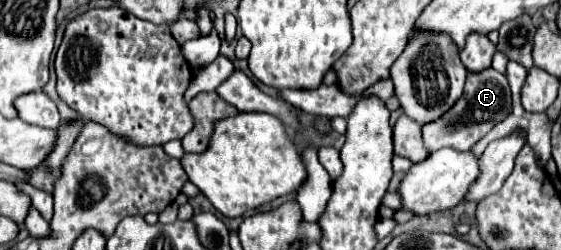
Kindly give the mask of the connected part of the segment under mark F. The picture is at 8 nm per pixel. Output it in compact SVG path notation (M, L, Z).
M493 67L479 73L469 73L463 95L455 101L455 107L447 115L435 119L435 123L423 125L423 143L429 153L451 147L455 151L469 151L481 137L485 137L495 123L503 121L511 113L511 91L507 77Z

